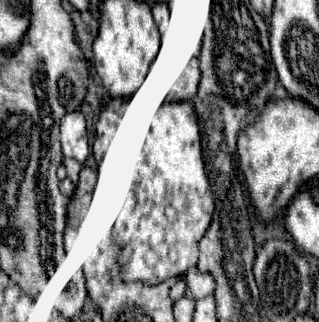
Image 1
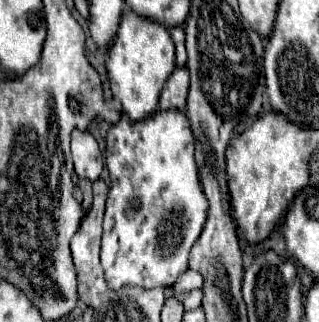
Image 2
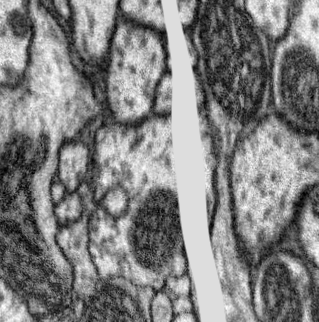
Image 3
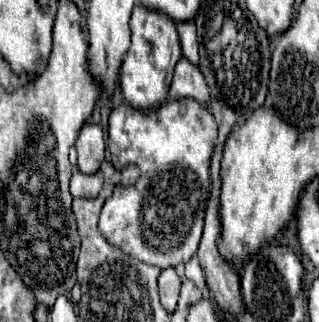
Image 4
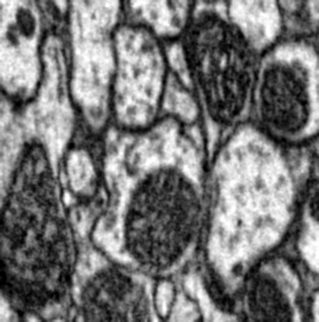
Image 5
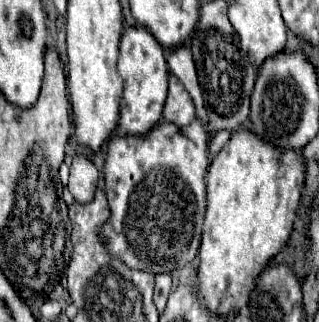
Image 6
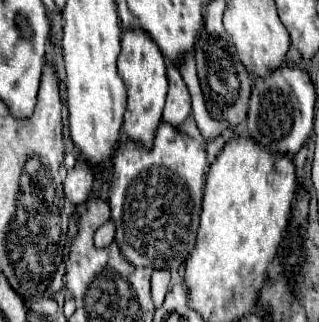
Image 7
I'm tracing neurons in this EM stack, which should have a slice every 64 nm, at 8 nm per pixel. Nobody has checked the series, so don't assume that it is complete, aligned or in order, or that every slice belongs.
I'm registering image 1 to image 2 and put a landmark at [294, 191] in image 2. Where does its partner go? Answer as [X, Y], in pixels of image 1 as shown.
[305, 180]

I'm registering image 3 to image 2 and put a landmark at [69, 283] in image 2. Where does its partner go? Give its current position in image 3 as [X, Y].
[66, 284]

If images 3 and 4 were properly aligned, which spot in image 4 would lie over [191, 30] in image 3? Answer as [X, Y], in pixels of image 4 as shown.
[194, 17]

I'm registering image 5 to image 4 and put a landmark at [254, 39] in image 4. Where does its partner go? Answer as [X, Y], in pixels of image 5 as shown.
[241, 50]

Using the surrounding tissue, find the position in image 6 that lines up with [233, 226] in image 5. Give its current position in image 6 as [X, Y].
[234, 228]

